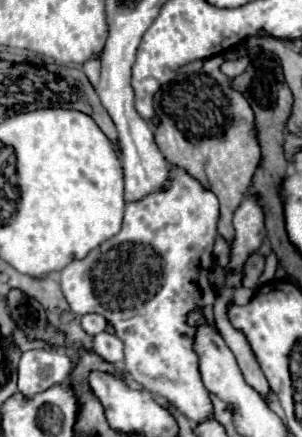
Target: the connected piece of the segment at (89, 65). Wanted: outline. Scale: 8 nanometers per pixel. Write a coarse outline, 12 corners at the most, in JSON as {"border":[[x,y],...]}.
{"border":[[90,60],[82,66],[84,74],[98,86],[100,60]]}

